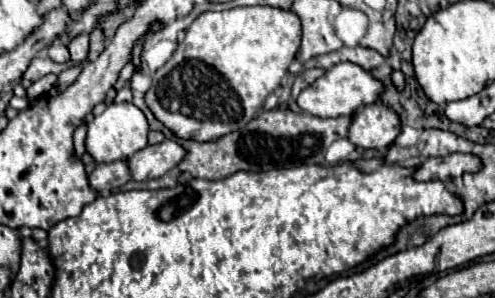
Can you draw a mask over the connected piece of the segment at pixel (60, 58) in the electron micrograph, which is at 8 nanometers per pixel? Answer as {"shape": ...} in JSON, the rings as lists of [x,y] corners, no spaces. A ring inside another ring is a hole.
{"shape":[[[55,40],[55,42],[49,46],[47,54],[49,54],[49,58],[51,58],[53,62],[69,62],[69,50],[67,50],[65,44],[61,44],[61,40]]]}

